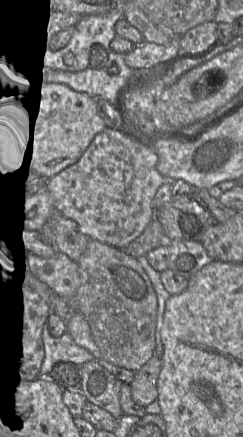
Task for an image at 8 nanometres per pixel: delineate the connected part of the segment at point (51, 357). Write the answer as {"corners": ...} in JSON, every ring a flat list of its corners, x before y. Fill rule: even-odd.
{"corners":[[47,321,42,326,43,362,40,376,46,376,49,369,59,362,70,362,77,366,95,360,94,356,85,348,78,346,66,331,60,337,53,337]]}

